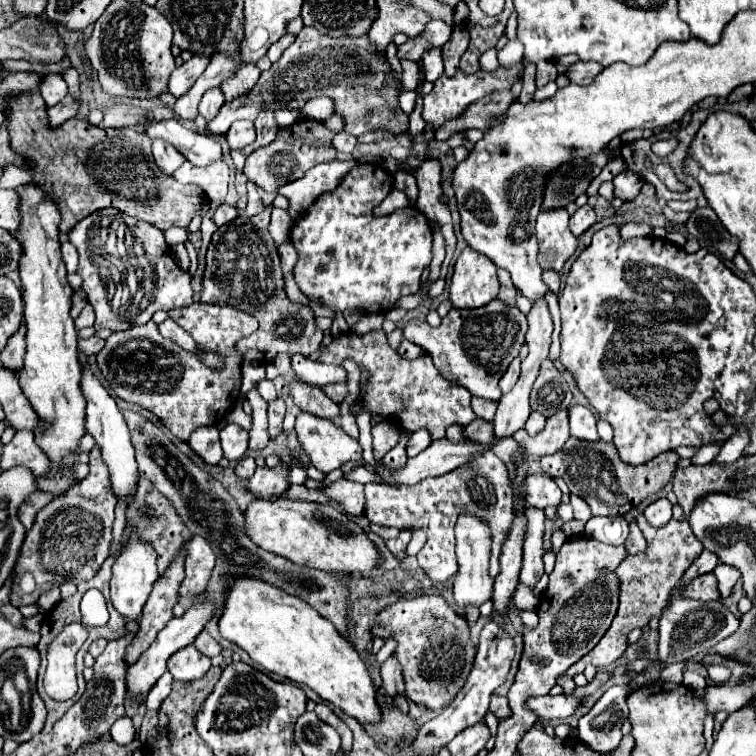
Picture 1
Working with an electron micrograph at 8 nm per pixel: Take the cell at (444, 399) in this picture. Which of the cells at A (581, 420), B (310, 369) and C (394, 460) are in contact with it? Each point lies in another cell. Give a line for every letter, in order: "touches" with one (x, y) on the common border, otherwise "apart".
A: apart
B: touches (328, 363)
C: touches (405, 429)

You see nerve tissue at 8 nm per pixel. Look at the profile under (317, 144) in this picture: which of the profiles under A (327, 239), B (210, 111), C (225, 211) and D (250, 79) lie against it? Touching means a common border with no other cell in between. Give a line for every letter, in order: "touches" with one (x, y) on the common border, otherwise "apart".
A: apart
B: apart
C: apart
D: apart

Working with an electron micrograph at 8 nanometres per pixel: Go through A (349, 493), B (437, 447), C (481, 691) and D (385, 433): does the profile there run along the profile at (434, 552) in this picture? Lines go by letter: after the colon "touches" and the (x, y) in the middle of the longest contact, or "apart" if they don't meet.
A: touches (365, 500)
B: touches (432, 477)
C: apart
D: apart

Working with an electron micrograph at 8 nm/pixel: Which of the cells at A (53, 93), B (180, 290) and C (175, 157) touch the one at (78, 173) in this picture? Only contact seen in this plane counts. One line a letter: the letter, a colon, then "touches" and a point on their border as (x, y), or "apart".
A: touches (43, 99)
B: touches (121, 212)
C: touches (156, 164)

